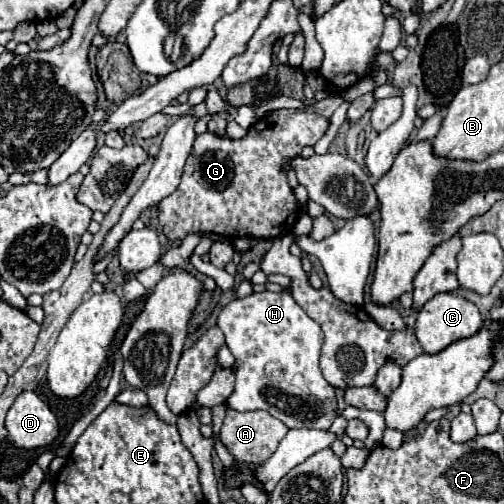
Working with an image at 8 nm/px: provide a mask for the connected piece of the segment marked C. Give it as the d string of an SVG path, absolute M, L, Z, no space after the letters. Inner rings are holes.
M437 293L417 313L415 335L427 353L439 353L443 347L451 345L453 341L475 335L481 327L483 327L483 317L481 317L479 309L475 307L475 303L471 303L465 297L459 297L455 293Z

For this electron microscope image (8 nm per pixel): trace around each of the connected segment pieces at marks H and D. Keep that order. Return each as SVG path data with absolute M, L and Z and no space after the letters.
M251 293L219 311L217 325L235 355L235 391L227 405L235 411L265 409L289 429L327 431L337 417L335 389L319 369L321 327L295 303L291 293Z
M23 391L11 405L5 427L17 447L47 447L59 435L59 423L49 405L33 391Z

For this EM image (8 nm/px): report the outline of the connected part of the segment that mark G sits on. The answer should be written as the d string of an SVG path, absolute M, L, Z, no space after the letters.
M281 109L271 113L265 123L261 131L253 125L243 139L213 133L197 135L179 189L157 205L159 223L167 239L185 239L197 231L217 233L227 239L275 239L293 227L297 213L287 209L287 199L297 197L289 187L285 165L303 147L315 145L325 135L329 121L313 109Z

